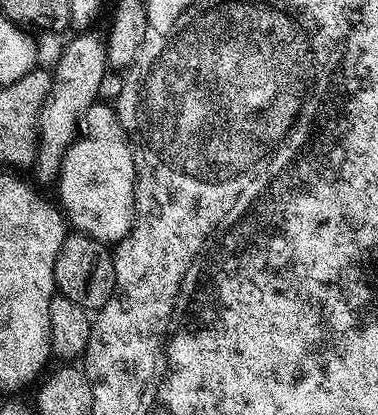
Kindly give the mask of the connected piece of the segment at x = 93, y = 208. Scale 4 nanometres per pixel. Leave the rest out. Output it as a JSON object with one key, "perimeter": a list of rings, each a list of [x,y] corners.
{"perimeter":[[[94,102],[79,120],[77,137],[58,163],[59,198],[66,221],[93,240],[117,244],[131,230],[135,219],[135,165],[131,141],[127,139],[114,105]]]}

